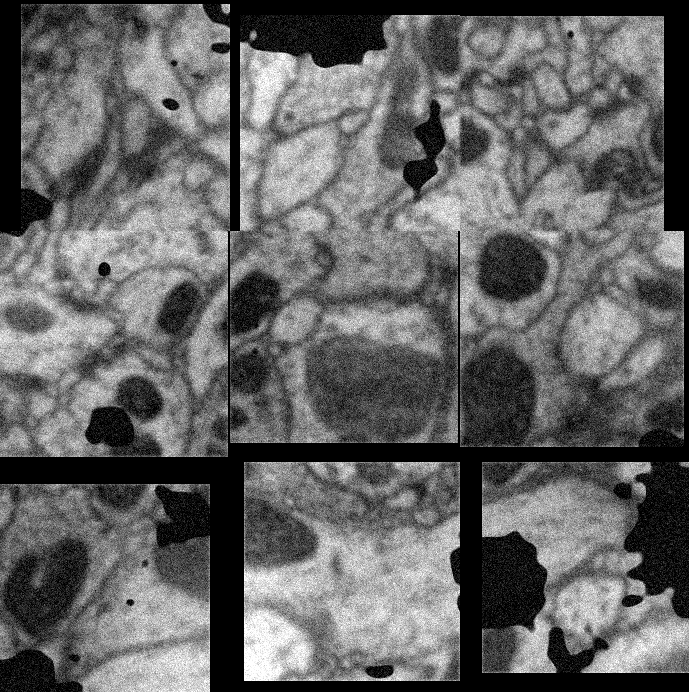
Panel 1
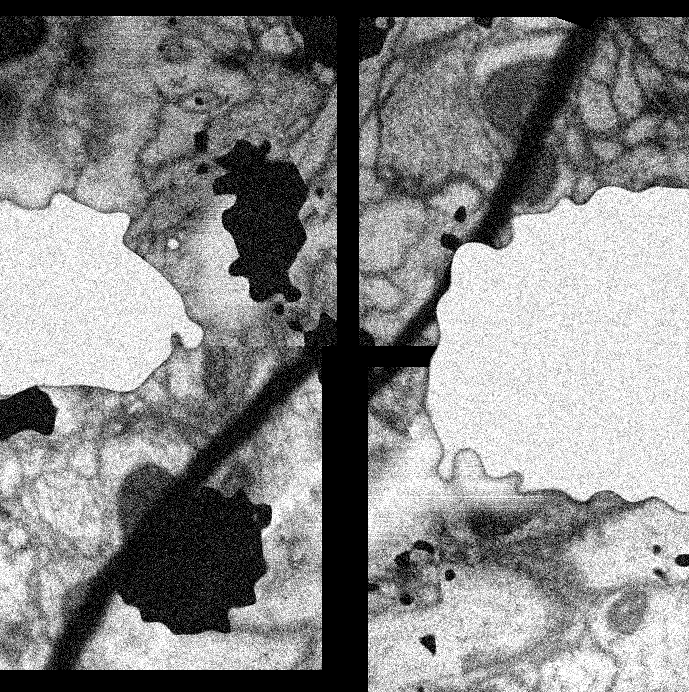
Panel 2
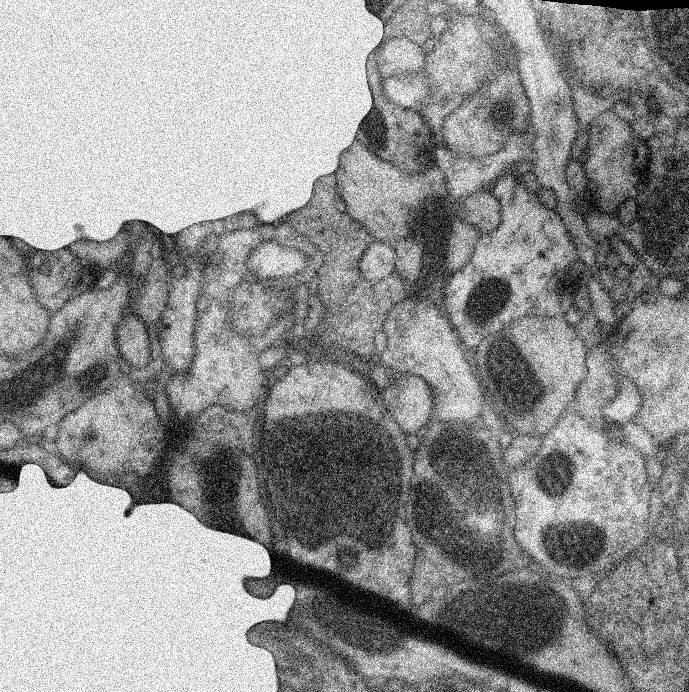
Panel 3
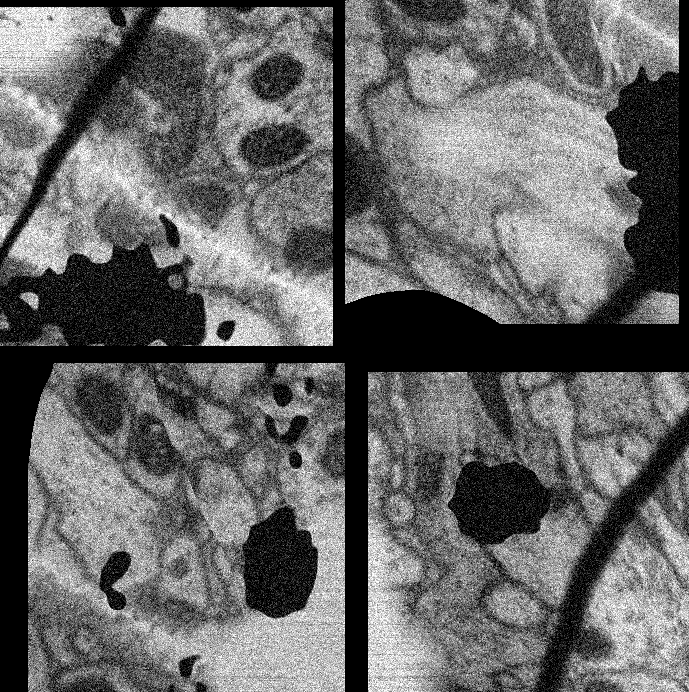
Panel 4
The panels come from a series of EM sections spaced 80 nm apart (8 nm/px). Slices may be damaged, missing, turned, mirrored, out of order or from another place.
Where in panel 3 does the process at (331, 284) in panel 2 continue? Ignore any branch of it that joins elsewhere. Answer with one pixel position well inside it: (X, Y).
(380, 199)

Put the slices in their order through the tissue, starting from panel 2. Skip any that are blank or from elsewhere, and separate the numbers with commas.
2, 1, 4, 3

